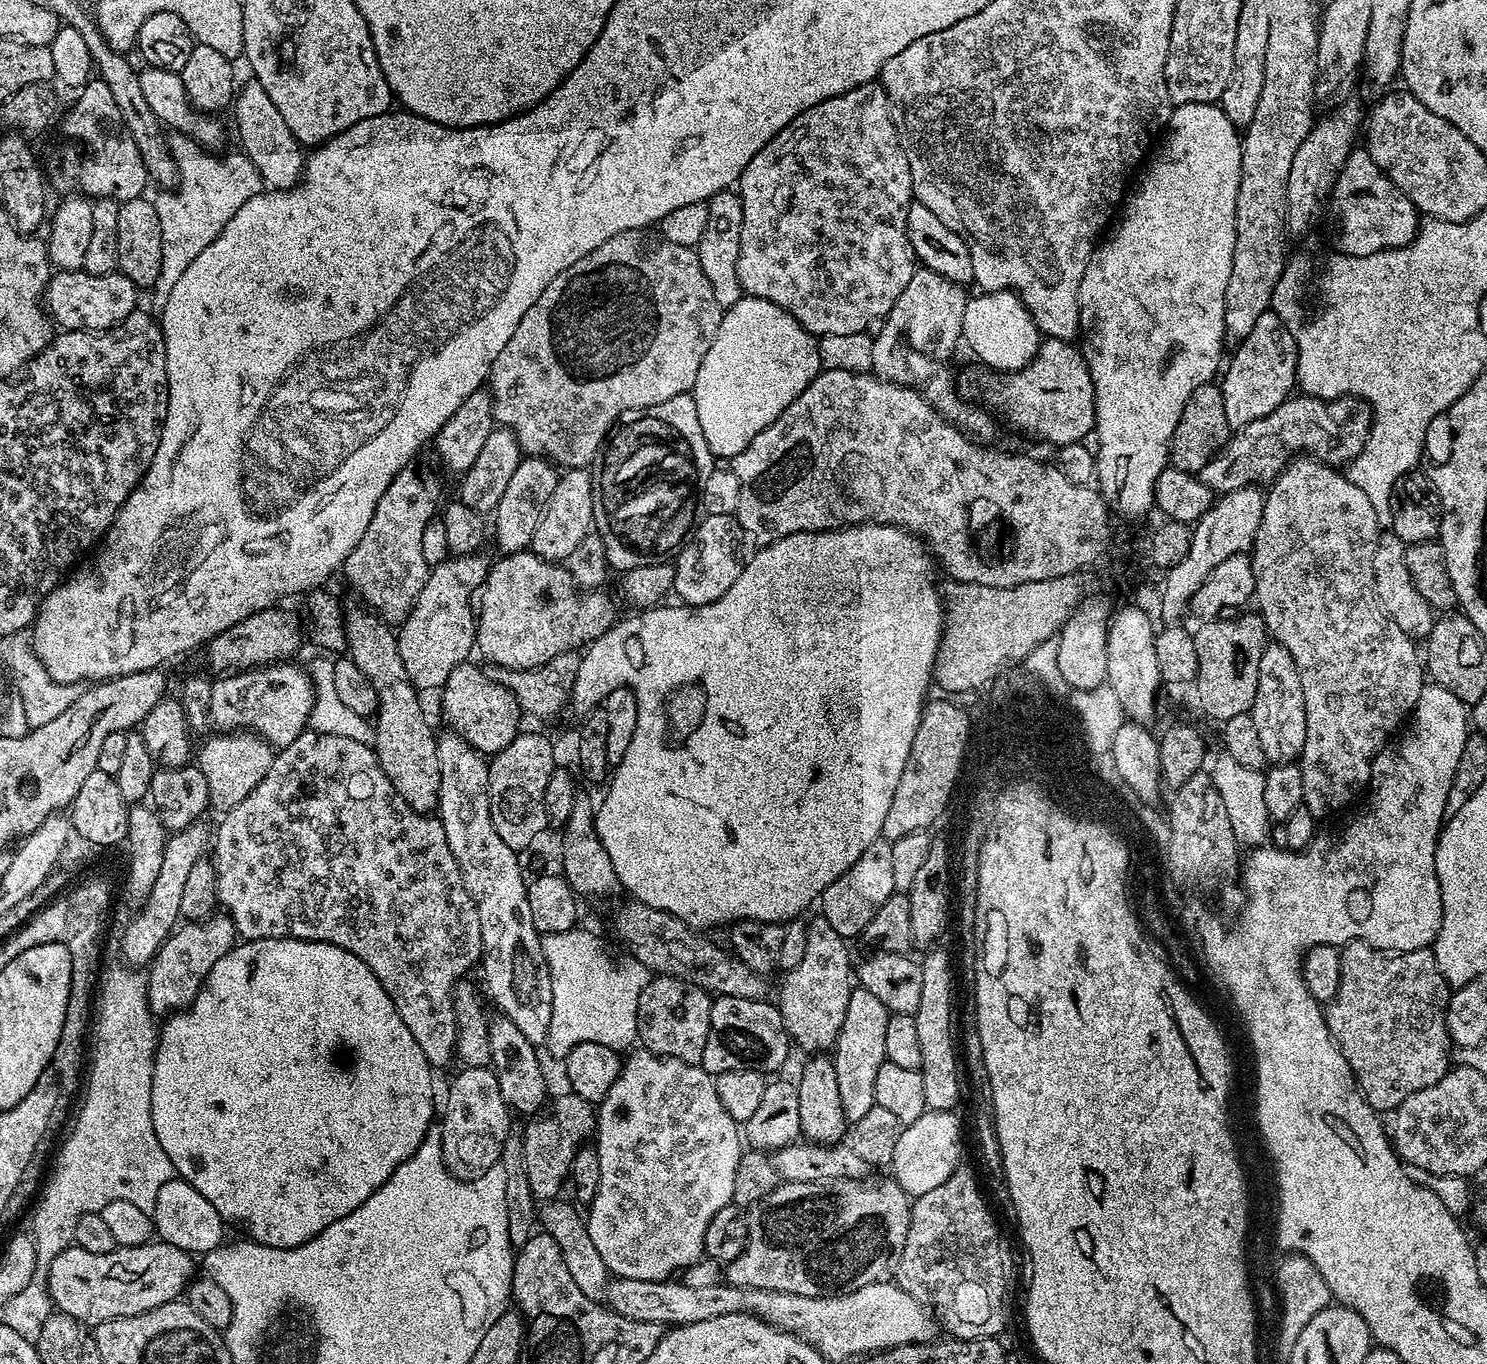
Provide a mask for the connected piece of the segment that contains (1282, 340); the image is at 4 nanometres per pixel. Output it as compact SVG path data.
M1275 311L1264 312L1262 318L1258 318L1258 322L1254 322L1254 330L1250 330L1250 334L1246 334L1239 341L1240 349L1233 354L1232 361L1229 364L1227 361L1222 372L1224 380L1222 379L1220 389L1222 390L1222 402L1226 402L1226 422L1229 429L1235 430L1258 418L1266 418L1266 414L1270 414L1282 401L1293 395L1294 389L1297 387L1296 367L1300 351L1296 345L1297 333L1293 329L1291 332L1288 327L1289 325L1281 316L1277 316Z

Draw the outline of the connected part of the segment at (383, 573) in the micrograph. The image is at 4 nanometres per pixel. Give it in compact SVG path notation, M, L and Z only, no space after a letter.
M416 467L403 468L394 482L386 486L386 494L378 498L374 518L370 518L370 526L366 526L366 534L362 534L362 542L354 546L342 569L342 576L365 600L361 601L392 626L399 626L408 619L430 571L426 558L422 558L422 530L426 530L426 522L437 515L440 480L434 473Z

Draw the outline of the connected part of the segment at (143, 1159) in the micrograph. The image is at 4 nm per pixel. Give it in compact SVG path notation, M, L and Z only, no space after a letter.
M131 967L112 968L103 973L99 981L88 1039L88 1059L86 1062L86 1084L84 1101L80 1104L80 1113L76 1116L76 1125L72 1133L64 1140L60 1153L56 1156L56 1165L52 1168L52 1177L39 1189L36 1209L32 1212L30 1235L36 1251L36 1269L32 1280L2 1310L2 1323L10 1326L22 1338L35 1341L42 1331L46 1318L53 1312L54 1305L48 1297L48 1267L62 1254L62 1250L73 1247L71 1227L60 1225L60 1211L69 1212L72 1218L84 1212L99 1212L110 1202L130 1202L139 1210L151 1214L158 1190L174 1178L170 1158L154 1134L152 1121L152 1075L158 1039L158 1024L154 1019L152 1007L148 1005L148 977L143 971Z

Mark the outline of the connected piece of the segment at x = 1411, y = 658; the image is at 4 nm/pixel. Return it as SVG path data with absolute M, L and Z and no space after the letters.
M1307 454L1289 460L1279 476L1271 481L1269 488L1272 489L1267 489L1264 497L1262 522L1258 526L1258 534L1253 538L1250 549L1252 569L1256 575L1254 604L1257 604L1255 607L1258 609L1258 615L1264 619L1267 635L1275 643L1290 650L1290 658L1294 658L1294 662L1298 666L1298 674L1302 678L1302 694L1306 702L1306 746L1298 757L1298 763L1302 770L1303 807L1308 808L1312 816L1323 818L1323 816L1330 815L1331 812L1338 811L1339 808L1346 807L1360 791L1361 795L1369 787L1374 758L1389 743L1388 735L1403 720L1405 723L1411 717L1414 706L1418 702L1418 694L1422 694L1426 683L1426 668L1422 663L1421 653L1420 656L1416 653L1417 645L1412 637L1406 635L1402 630L1398 630L1398 626L1394 626L1394 622L1388 619L1388 615L1380 607L1376 597L1374 546L1380 537L1382 525L1374 514L1374 506L1370 506L1370 498L1366 498L1366 494L1362 494L1362 490L1358 490L1358 486L1354 486L1354 482L1350 482L1343 471Z

